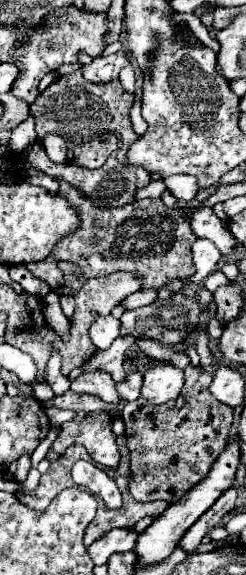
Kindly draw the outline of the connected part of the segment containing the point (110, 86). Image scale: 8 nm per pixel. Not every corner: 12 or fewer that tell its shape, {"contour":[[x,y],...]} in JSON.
{"contour":[[57,76],[31,104],[39,138],[59,132],[67,160],[95,170],[109,132],[139,140],[135,96],[119,80]]}

